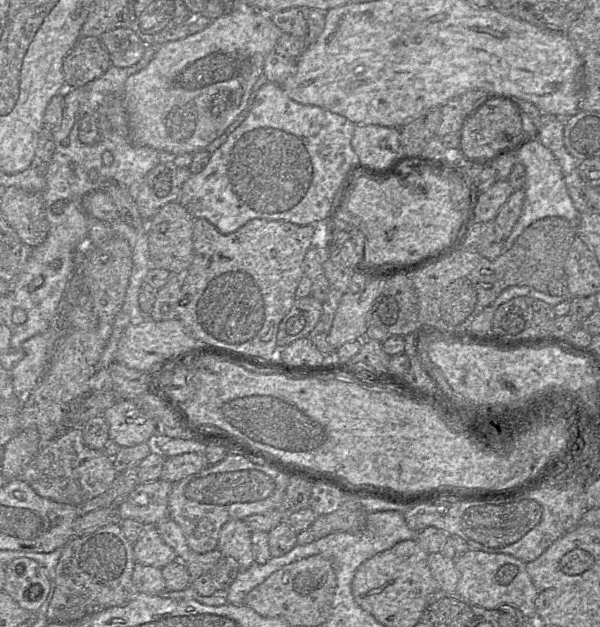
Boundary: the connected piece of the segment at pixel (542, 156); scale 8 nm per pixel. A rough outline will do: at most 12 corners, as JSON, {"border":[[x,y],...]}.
{"border":[[536,138],[516,155],[526,168],[522,213],[509,250],[537,220],[577,222],[562,168]]}

